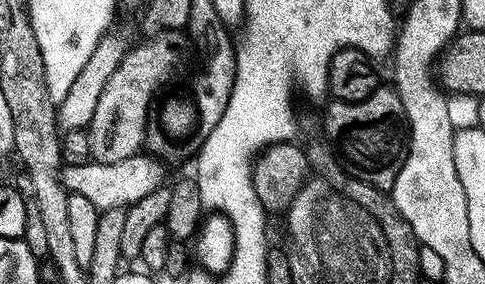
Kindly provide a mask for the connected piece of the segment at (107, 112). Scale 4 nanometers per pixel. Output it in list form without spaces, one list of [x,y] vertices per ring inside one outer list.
[[[177,31],[146,36],[146,41],[139,42],[134,49],[132,46],[126,52],[122,62],[110,75],[87,128],[91,141],[91,158],[94,162],[113,164],[142,152],[145,126],[151,120],[153,96],[164,87],[181,59],[181,36]]]

